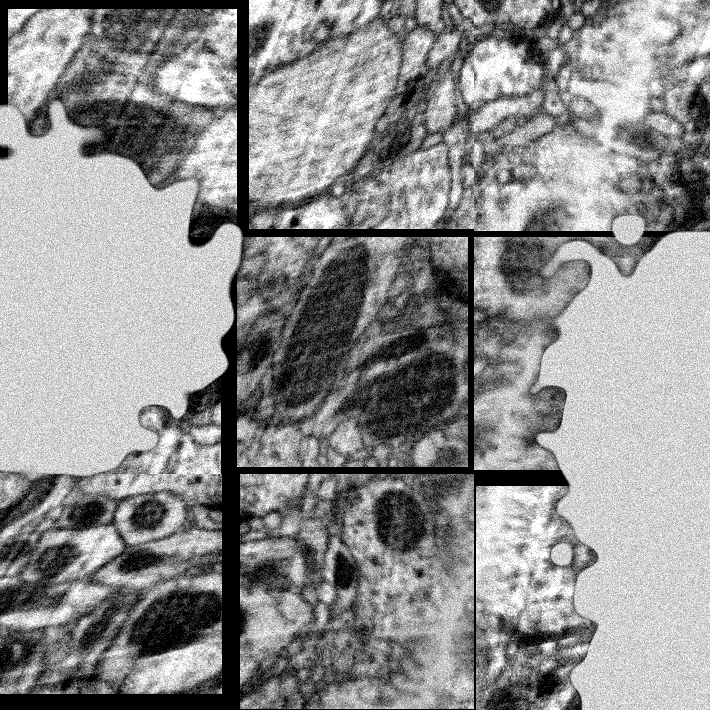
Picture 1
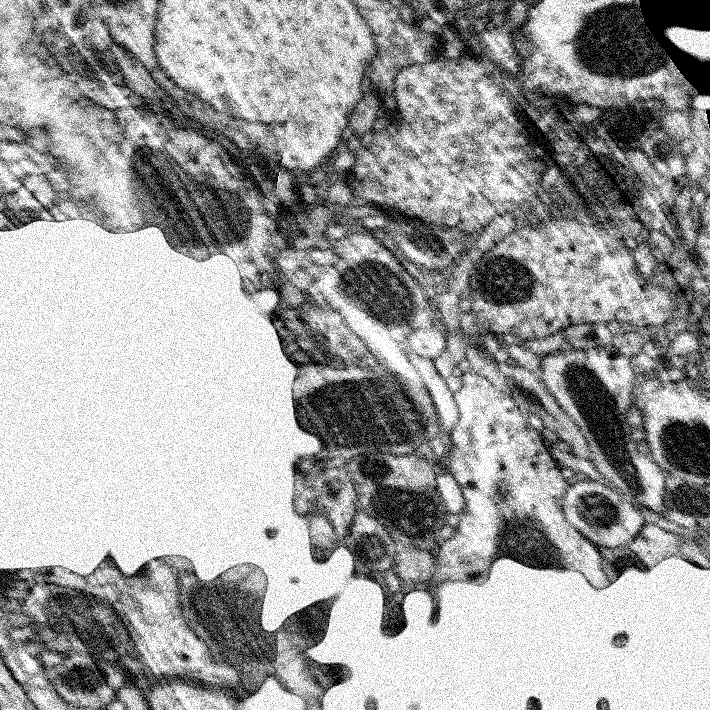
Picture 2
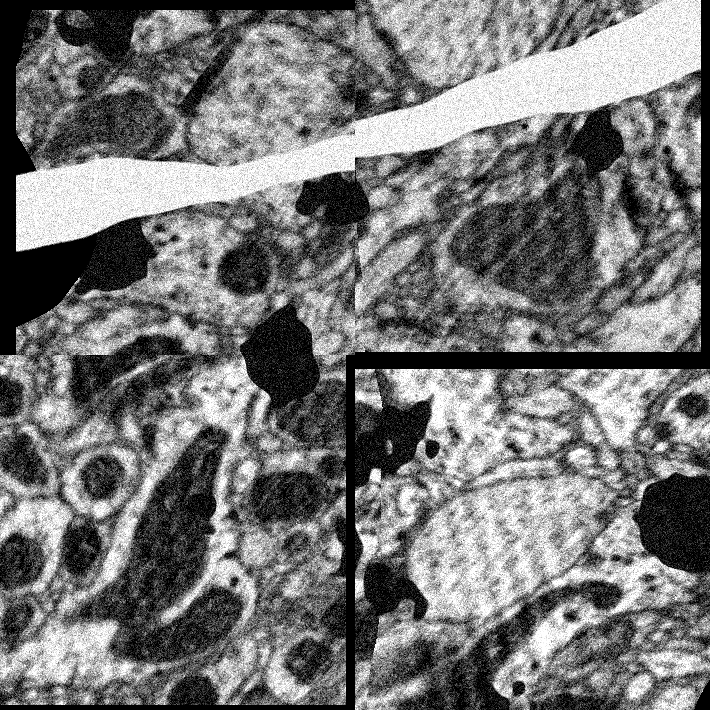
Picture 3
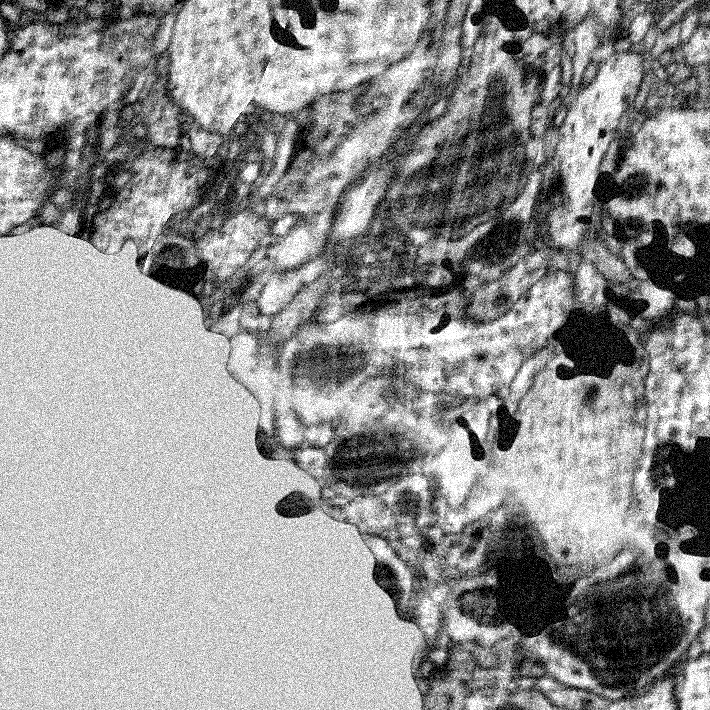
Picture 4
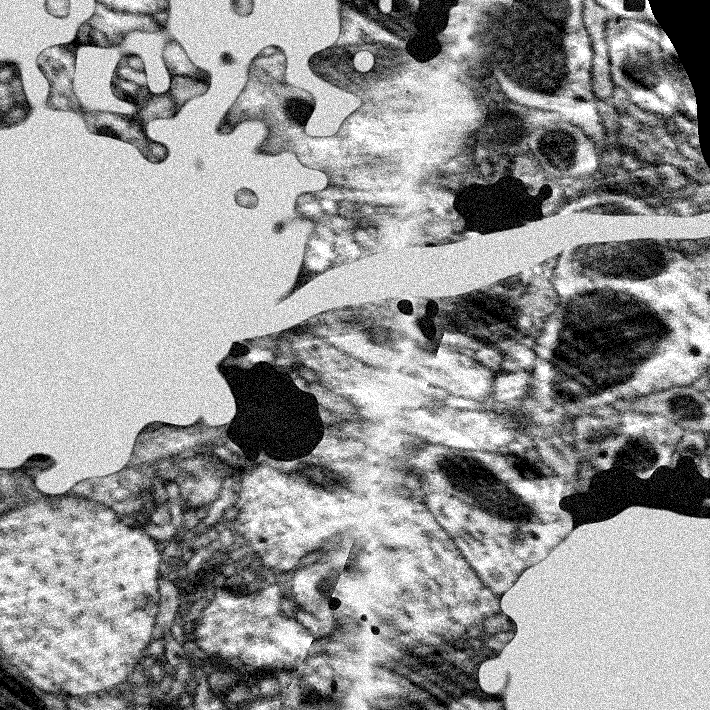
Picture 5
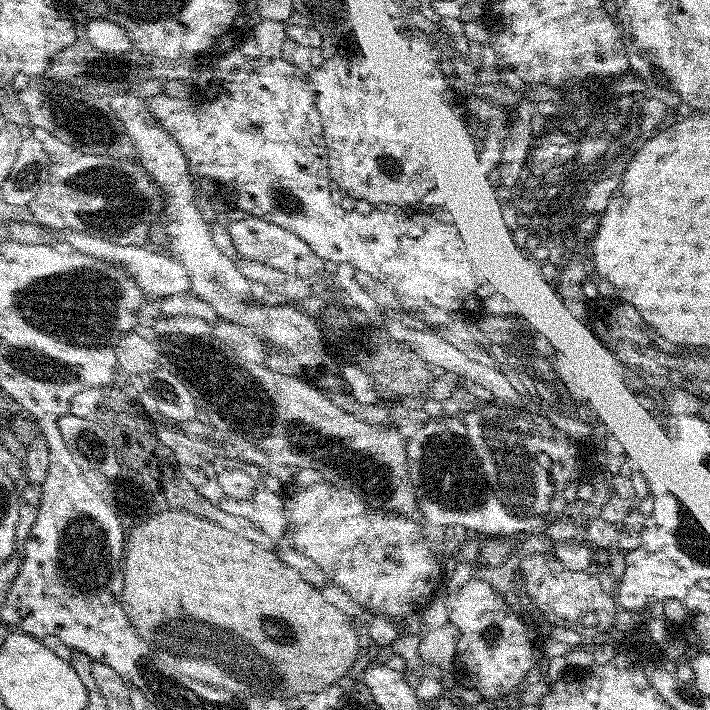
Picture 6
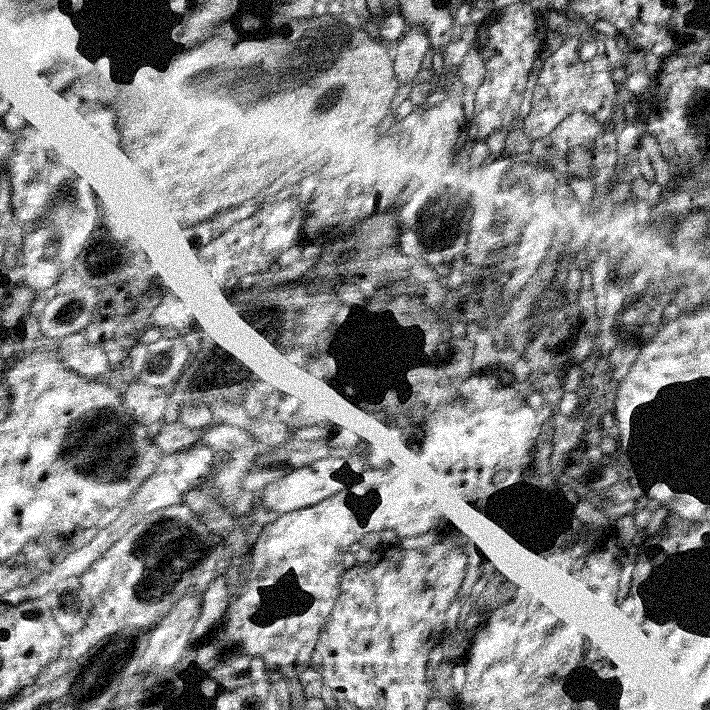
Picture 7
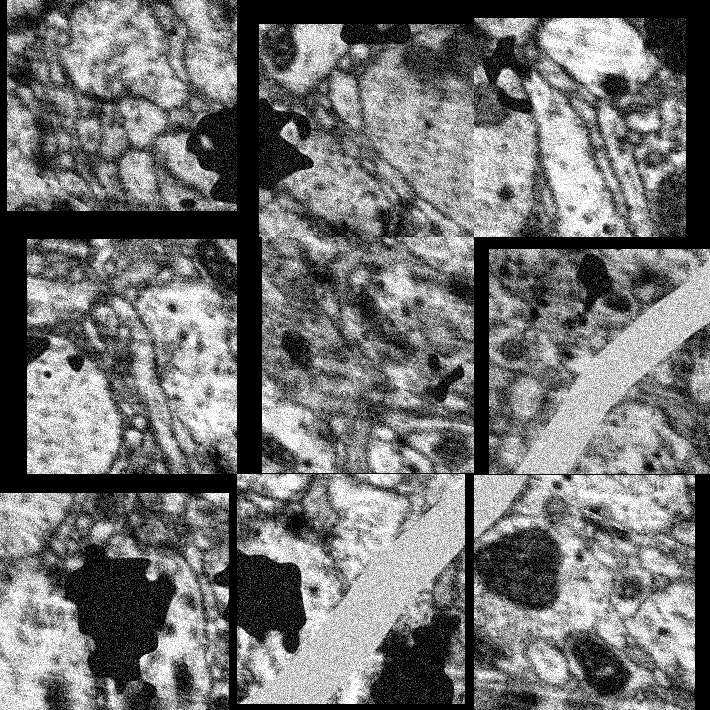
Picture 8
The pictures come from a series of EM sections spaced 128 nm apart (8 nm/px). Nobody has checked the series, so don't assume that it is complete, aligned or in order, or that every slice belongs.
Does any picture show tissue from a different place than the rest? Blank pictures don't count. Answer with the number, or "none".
none

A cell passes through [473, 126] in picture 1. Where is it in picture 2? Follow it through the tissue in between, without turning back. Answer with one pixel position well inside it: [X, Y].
[70, 214]

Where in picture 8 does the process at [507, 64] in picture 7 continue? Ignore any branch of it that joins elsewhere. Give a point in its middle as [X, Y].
[208, 58]

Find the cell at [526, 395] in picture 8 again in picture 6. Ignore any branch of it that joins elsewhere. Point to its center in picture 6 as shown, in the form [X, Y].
[138, 353]

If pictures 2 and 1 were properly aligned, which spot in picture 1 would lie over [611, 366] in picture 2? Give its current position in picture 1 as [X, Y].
[313, 588]

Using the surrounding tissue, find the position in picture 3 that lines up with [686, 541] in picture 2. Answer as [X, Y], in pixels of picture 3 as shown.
[25, 506]

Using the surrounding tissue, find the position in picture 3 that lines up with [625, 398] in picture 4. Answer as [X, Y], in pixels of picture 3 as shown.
[573, 537]

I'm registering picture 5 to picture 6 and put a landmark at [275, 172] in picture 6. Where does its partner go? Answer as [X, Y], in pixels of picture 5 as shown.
[487, 497]

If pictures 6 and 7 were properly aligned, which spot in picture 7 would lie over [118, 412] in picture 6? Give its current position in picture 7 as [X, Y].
[108, 338]

